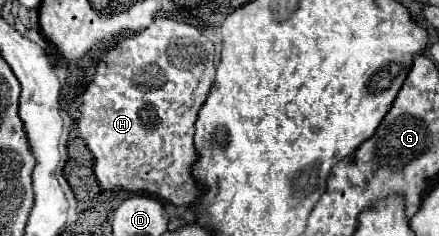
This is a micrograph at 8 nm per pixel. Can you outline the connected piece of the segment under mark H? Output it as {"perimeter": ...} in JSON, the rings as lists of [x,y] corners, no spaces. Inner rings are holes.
{"perimeter":[[[158,17],[150,27],[117,43],[104,55],[92,83],[82,91],[82,95],[76,97],[76,93],[66,93],[66,83],[62,85],[60,115],[64,119],[64,131],[60,147],[86,145],[88,153],[94,157],[92,173],[104,191],[122,187],[126,191],[166,199],[174,205],[190,205],[202,197],[202,187],[192,175],[192,165],[198,159],[198,151],[194,149],[194,123],[200,105],[206,101],[214,83],[214,73],[214,45],[200,33],[200,29]]]}

